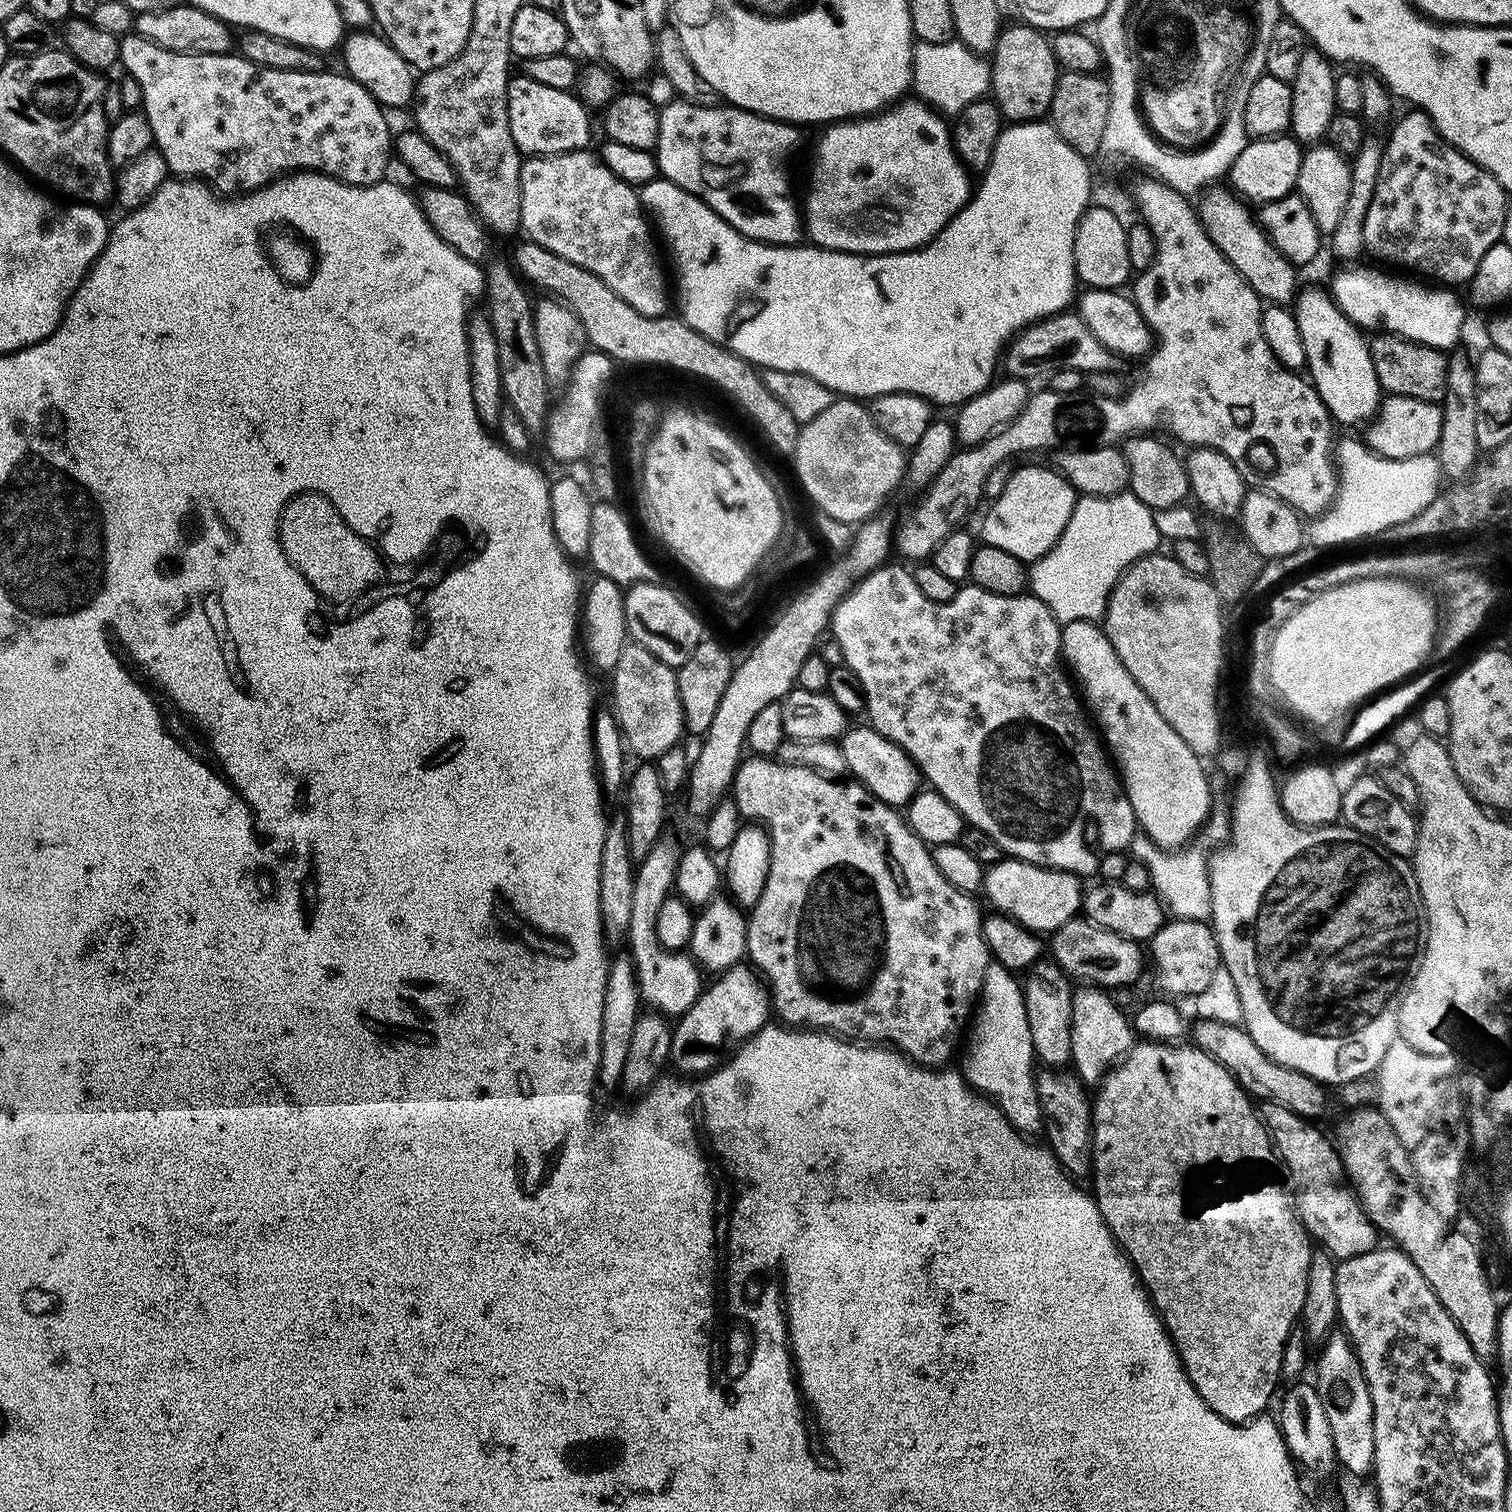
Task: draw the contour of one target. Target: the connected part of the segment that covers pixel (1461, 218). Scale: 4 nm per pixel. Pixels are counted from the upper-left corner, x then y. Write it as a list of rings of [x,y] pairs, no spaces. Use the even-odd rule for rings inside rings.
[[[1408,110],[1393,126],[1388,141],[1385,139],[1382,145],[1377,185],[1374,186],[1374,196],[1366,210],[1364,252],[1388,264],[1409,268],[1417,272],[1417,277],[1429,276],[1429,281],[1444,286],[1467,285],[1486,252],[1501,243],[1506,214],[1510,210],[1509,193],[1504,191],[1494,174],[1443,140],[1425,112]]]

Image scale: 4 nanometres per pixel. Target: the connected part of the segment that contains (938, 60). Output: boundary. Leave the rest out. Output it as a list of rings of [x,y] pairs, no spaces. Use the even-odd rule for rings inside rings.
[[[958,40],[946,43],[919,41],[913,47],[913,89],[928,106],[946,116],[958,116],[971,103],[983,99],[991,89],[991,65]]]

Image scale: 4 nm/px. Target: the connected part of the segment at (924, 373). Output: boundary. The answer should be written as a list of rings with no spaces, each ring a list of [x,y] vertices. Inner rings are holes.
[[[1039,119],[1030,120],[1027,124],[1009,123],[997,138],[992,161],[982,172],[984,181],[981,182],[980,189],[971,193],[968,203],[960,209],[958,215],[924,247],[917,248],[915,252],[890,252],[887,256],[858,256],[855,252],[832,252],[828,248],[815,246],[777,246],[748,240],[742,234],[738,234],[738,230],[730,227],[718,213],[707,208],[699,197],[663,178],[651,180],[643,185],[638,195],[645,213],[651,217],[654,224],[656,219],[655,227],[658,232],[660,227],[660,232],[672,251],[672,264],[676,267],[674,296],[675,299],[676,296],[680,299],[679,315],[690,327],[698,330],[698,334],[710,338],[715,344],[721,344],[723,348],[728,348],[735,356],[740,356],[753,366],[759,366],[761,369],[773,368],[776,372],[801,372],[801,377],[826,387],[841,397],[875,398],[884,396],[887,392],[909,392],[924,397],[936,406],[959,406],[988,387],[993,379],[992,371],[998,368],[998,361],[1008,341],[1020,329],[1035,324],[1037,320],[1055,316],[1056,313],[1065,311],[1071,305],[1068,304],[1071,300],[1073,303],[1074,293],[1078,288],[1074,266],[1076,223],[1089,207],[1088,195],[1091,192],[1093,195],[1094,192],[1094,178],[1092,182],[1092,172],[1088,169],[1088,164],[1089,161],[1085,157],[1080,156],[1060,137],[1052,122]]]

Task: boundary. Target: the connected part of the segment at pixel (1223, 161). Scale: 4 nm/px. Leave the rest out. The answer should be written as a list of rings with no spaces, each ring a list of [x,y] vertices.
[[[1113,84],[1110,87],[1108,116],[1101,142],[1101,151],[1106,154],[1124,156],[1144,166],[1153,177],[1168,184],[1185,196],[1198,191],[1202,186],[1215,183],[1216,179],[1231,171],[1238,154],[1245,148],[1248,137],[1243,125],[1221,127],[1220,133],[1206,145],[1195,150],[1175,150],[1164,145],[1143,120],[1138,101],[1140,96],[1132,96],[1130,84]]]

